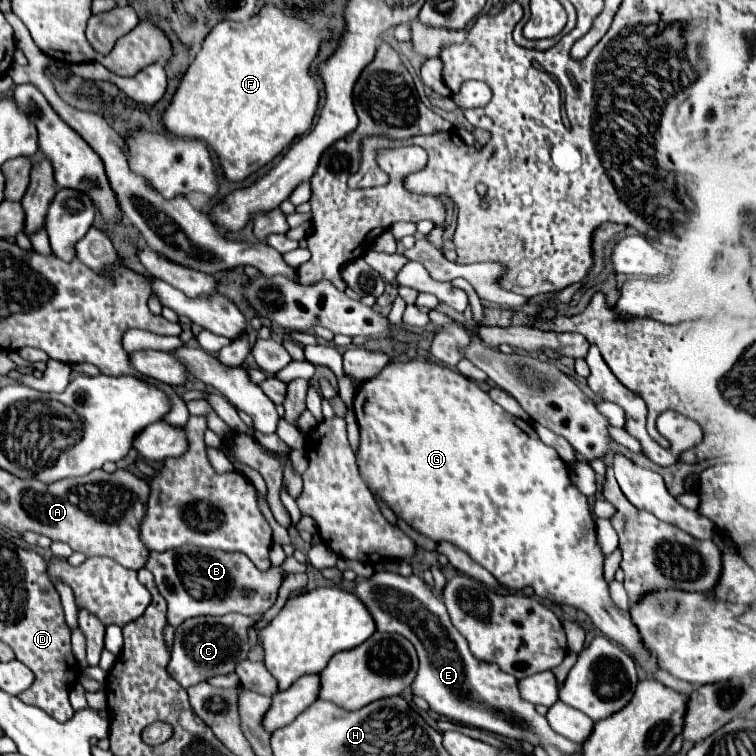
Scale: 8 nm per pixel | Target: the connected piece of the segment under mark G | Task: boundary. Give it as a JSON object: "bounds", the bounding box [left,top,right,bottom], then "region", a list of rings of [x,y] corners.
{"bounds":[352,361,658,675],"region":[[[392,361],[388,363],[376,377],[360,383],[360,387],[356,389],[354,395],[354,403],[352,409],[356,413],[358,425],[360,425],[360,443],[358,443],[358,451],[356,451],[356,463],[358,463],[358,471],[362,481],[366,483],[366,487],[370,489],[370,493],[378,499],[382,499],[396,517],[404,519],[412,529],[416,529],[420,535],[440,543],[440,541],[448,541],[460,549],[464,549],[478,565],[482,565],[486,571],[490,571],[502,585],[506,585],[508,589],[520,591],[522,587],[532,587],[536,597],[542,599],[550,599],[556,605],[572,605],[584,613],[588,613],[588,617],[594,621],[594,625],[612,641],[620,643],[624,649],[630,651],[630,655],[644,667],[644,671],[648,675],[652,675],[652,671],[658,669],[656,661],[652,661],[652,657],[648,657],[648,649],[644,649],[640,645],[640,635],[636,633],[636,625],[632,625],[632,619],[628,617],[628,611],[618,609],[608,593],[608,583],[604,581],[602,575],[602,549],[598,545],[598,537],[596,537],[596,523],[594,523],[594,515],[590,511],[590,503],[588,497],[582,495],[578,491],[578,487],[574,487],[572,479],[570,479],[570,467],[562,461],[562,457],[556,453],[556,449],[544,445],[540,441],[540,437],[536,435],[532,423],[526,423],[518,417],[512,417],[510,413],[506,413],[498,403],[494,403],[490,399],[490,395],[486,391],[482,391],[474,381],[470,381],[468,377],[460,375],[458,371],[438,365],[438,363],[430,363],[430,361]]]}

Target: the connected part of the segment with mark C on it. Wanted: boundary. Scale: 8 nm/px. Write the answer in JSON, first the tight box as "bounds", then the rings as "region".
{"bounds":[168,613,256,689],"region":[[[228,613],[222,617],[192,617],[184,625],[176,627],[174,651],[168,663],[168,675],[178,681],[180,687],[188,689],[216,675],[234,673],[236,665],[248,659],[250,643],[248,629],[256,623],[256,617],[246,617],[240,613]]]}

